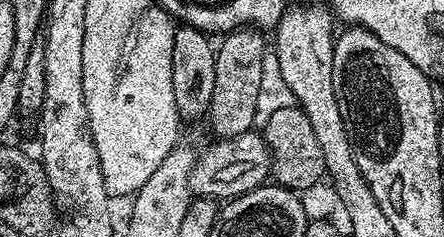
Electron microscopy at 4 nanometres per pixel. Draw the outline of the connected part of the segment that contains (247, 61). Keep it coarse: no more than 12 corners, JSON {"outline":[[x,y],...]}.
{"outline":[[265,34],[216,45],[206,121],[217,138],[256,125]]}

